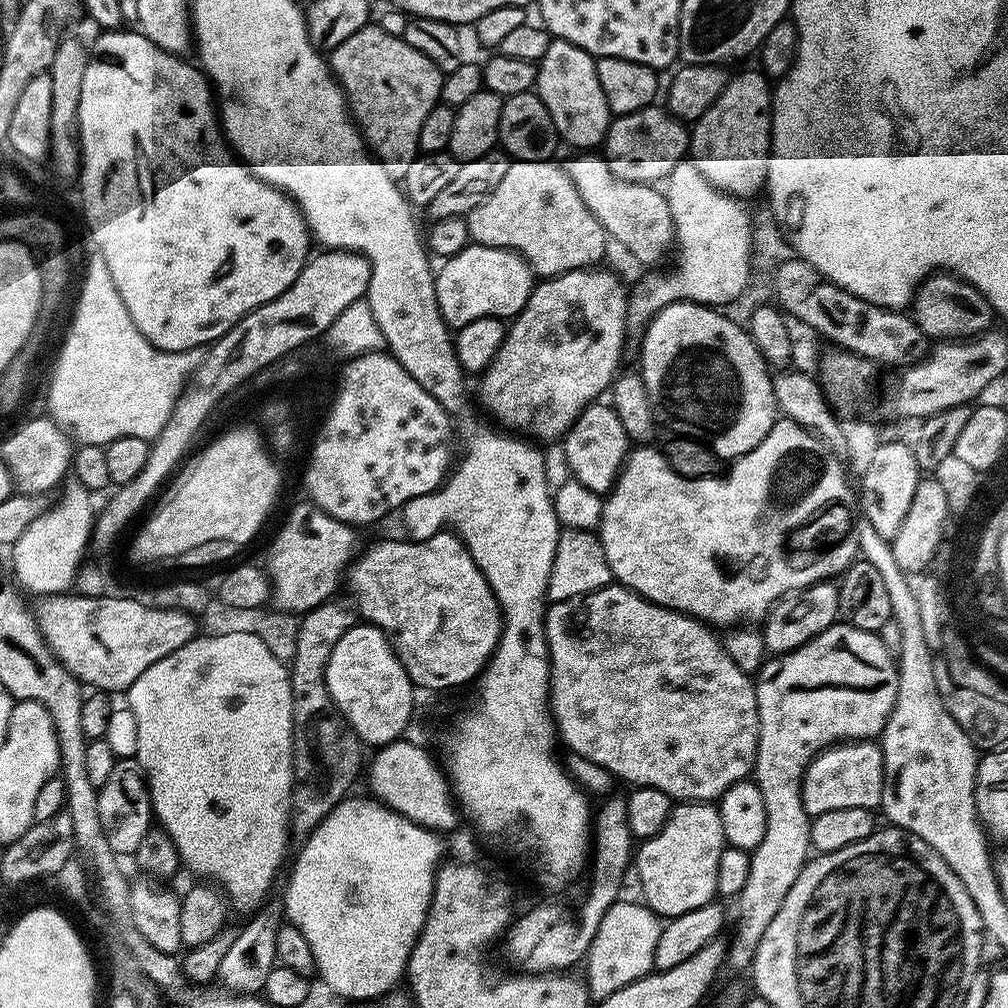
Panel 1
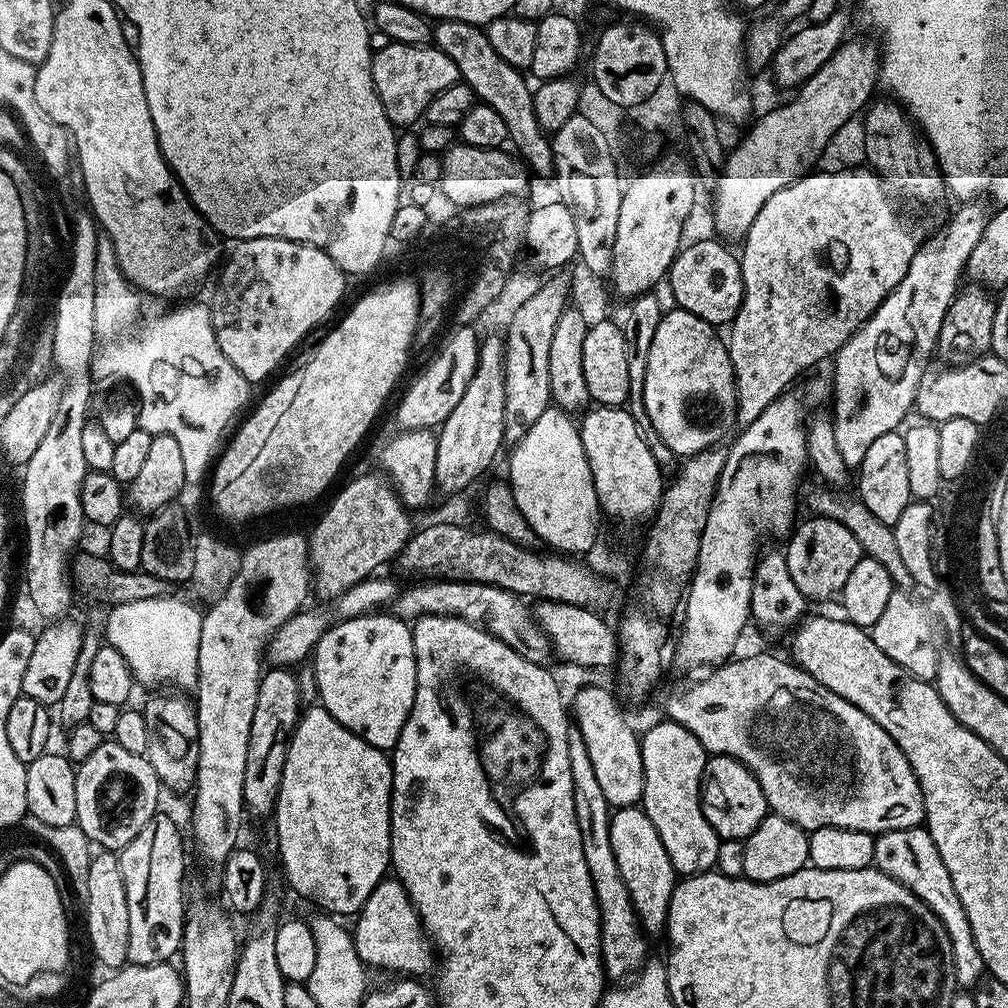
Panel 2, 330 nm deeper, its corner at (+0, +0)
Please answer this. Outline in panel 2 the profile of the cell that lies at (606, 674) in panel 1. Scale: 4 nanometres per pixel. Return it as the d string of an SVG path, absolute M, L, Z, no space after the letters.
M572 730L568 734L570 750L570 778L574 778L574 814L578 818L578 830L582 830L582 854L586 854L586 866L594 886L596 901L600 907L600 949L604 959L604 975L609 981L620 982L639 972L649 959L646 933L640 927L626 882L618 874L618 862L614 862L614 850L610 846L610 822L612 812L606 797L598 786L594 766L590 766L590 754L586 754L583 735Z

